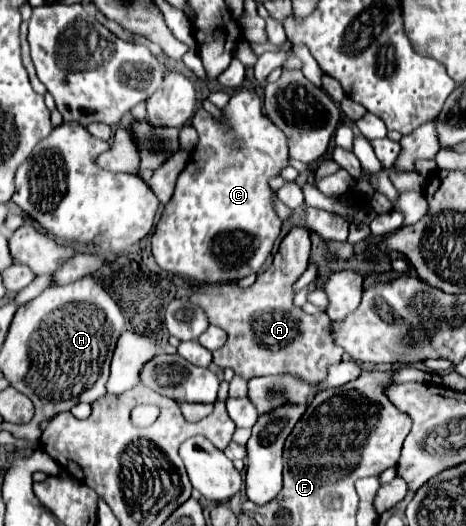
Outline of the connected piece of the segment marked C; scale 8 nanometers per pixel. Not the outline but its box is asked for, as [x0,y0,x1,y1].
[151,91,287,283]

